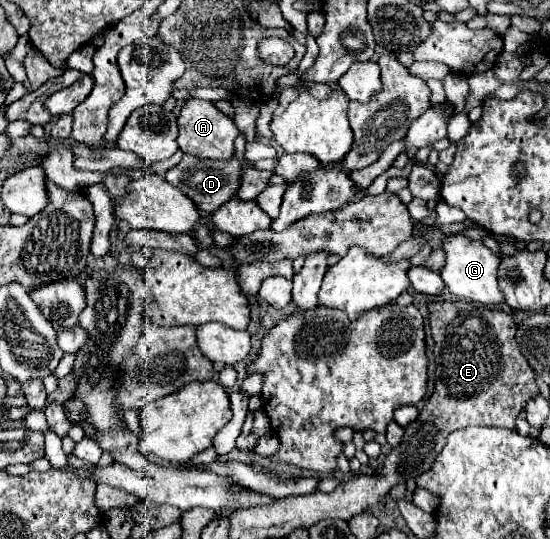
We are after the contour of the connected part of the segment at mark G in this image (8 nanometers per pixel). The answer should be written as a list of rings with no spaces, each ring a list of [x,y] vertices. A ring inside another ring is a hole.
[[[449,235],[445,237],[443,249],[447,251],[447,263],[441,269],[441,277],[447,285],[447,289],[465,301],[477,301],[483,305],[501,305],[505,301],[501,289],[499,289],[499,281],[497,281],[497,271],[501,265],[501,255],[491,251],[489,247],[485,247],[481,241],[471,241],[467,237],[461,235]]]

